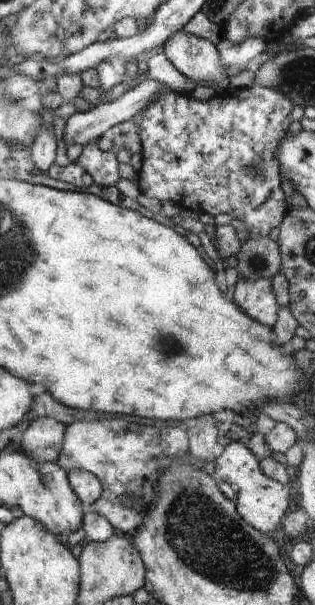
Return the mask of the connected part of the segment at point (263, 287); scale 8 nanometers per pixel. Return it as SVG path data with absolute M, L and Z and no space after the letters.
M240 278L236 284L234 297L240 308L258 323L273 329L278 320L277 312L281 310L275 302L272 279L247 280Z

